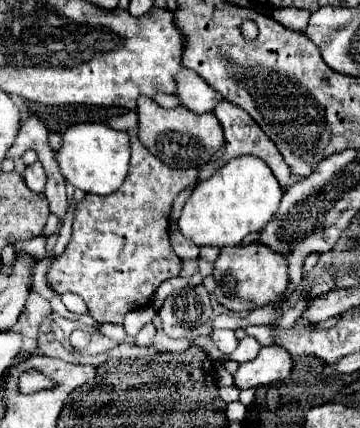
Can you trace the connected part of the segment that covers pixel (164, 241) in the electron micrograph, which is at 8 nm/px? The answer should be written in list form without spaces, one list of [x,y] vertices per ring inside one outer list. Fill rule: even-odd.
[[[131,136],[129,142],[131,142],[131,164],[129,164],[129,174],[125,182],[113,194],[107,194],[107,196],[87,194],[85,200],[75,206],[71,240],[65,252],[53,258],[49,266],[49,274],[47,274],[51,288],[57,294],[65,294],[65,292],[79,294],[85,300],[89,314],[99,324],[107,324],[107,322],[123,324],[123,318],[127,312],[147,308],[151,304],[151,296],[161,286],[161,282],[165,282],[167,278],[179,276],[181,258],[173,252],[169,242],[169,212],[171,212],[175,196],[181,190],[191,188],[199,176],[199,168],[173,170],[165,166],[161,160],[149,154],[149,150],[145,150],[145,146],[139,142],[137,136]]]

